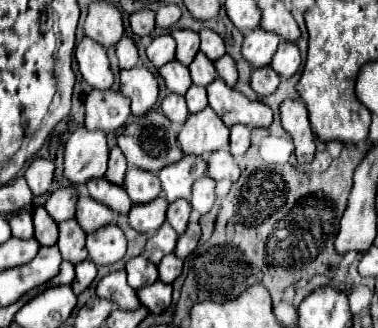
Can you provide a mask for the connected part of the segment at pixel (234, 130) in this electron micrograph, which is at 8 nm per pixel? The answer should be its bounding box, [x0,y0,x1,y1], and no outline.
[229,125,251,157]

